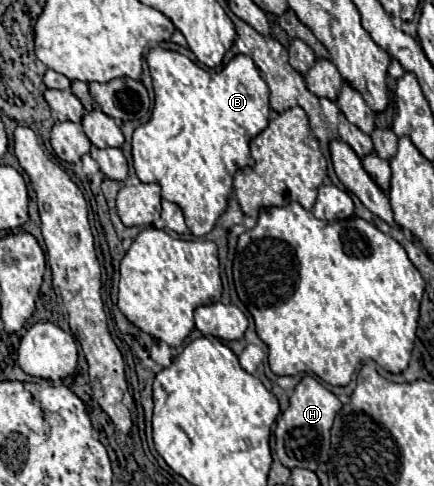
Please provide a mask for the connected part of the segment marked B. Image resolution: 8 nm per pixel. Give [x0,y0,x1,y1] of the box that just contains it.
[132,47,270,237]

